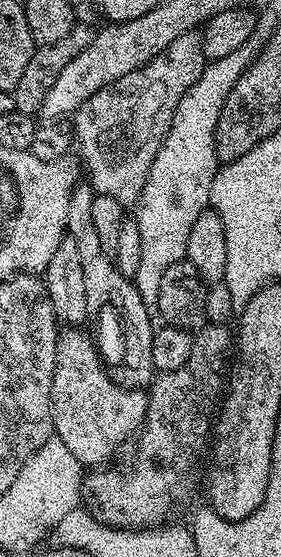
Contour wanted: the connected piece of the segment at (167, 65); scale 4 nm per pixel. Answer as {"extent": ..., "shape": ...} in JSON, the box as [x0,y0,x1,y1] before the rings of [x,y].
{"extent":[72,32,202,207],"shape":[[[197,32],[185,33],[180,35],[180,39],[172,39],[172,43],[168,43],[168,47],[164,47],[164,51],[160,51],[151,61],[144,63],[136,71],[128,71],[128,75],[96,91],[72,114],[72,137],[77,148],[78,145],[82,148],[82,161],[90,172],[88,184],[93,187],[95,194],[110,195],[123,207],[133,206],[137,202],[152,159],[162,146],[180,99],[202,74],[202,40]]]}

